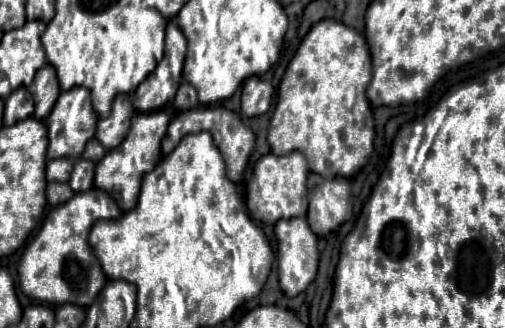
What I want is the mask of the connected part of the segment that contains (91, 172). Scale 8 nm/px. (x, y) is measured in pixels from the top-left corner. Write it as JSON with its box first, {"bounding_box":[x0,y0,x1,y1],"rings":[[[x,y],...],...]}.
{"bounding_box":[69,158,95,192],"rings":[[[81,158],[75,162],[69,186],[73,188],[73,192],[89,190],[89,188],[93,188],[93,176],[95,176],[95,162]]]}

